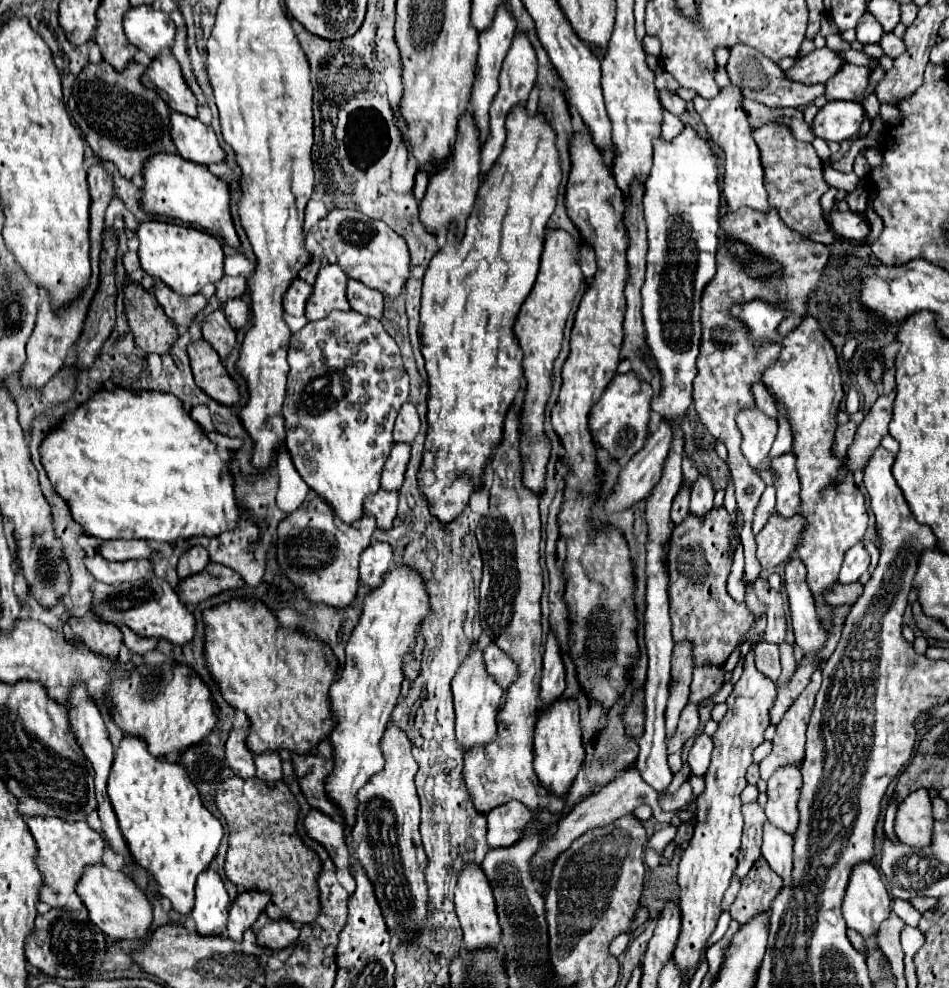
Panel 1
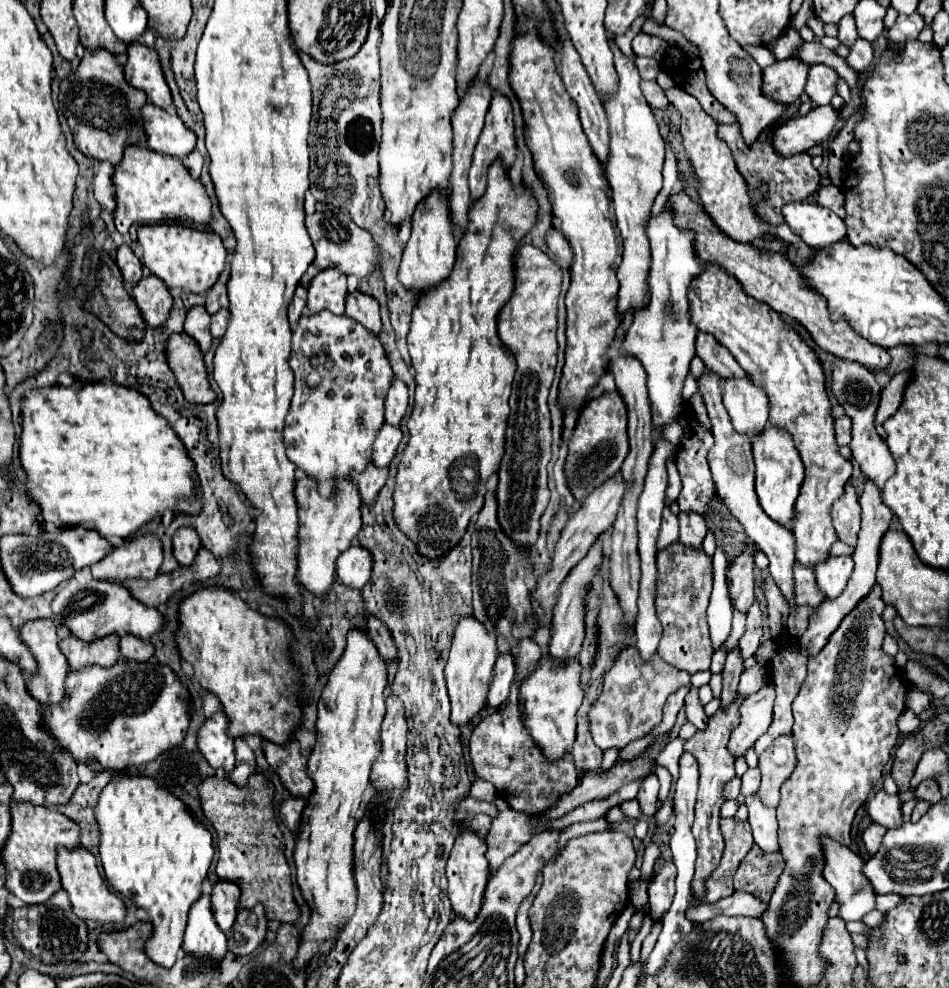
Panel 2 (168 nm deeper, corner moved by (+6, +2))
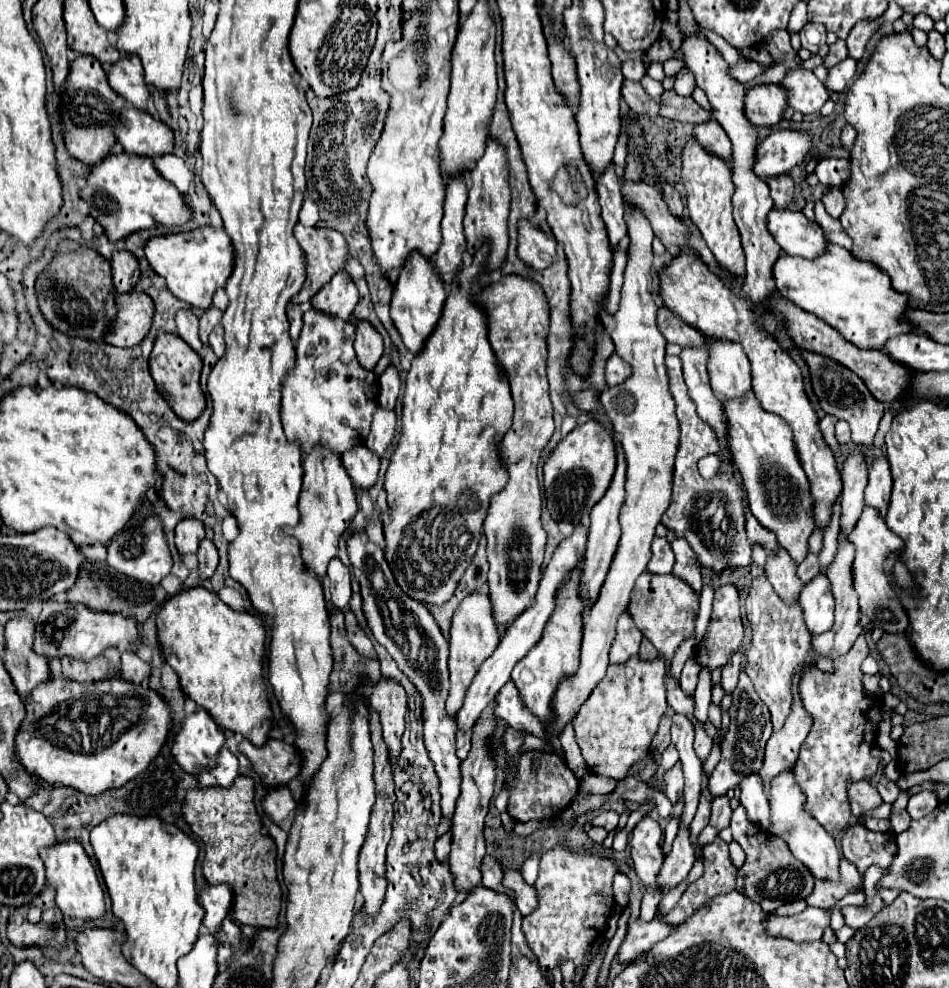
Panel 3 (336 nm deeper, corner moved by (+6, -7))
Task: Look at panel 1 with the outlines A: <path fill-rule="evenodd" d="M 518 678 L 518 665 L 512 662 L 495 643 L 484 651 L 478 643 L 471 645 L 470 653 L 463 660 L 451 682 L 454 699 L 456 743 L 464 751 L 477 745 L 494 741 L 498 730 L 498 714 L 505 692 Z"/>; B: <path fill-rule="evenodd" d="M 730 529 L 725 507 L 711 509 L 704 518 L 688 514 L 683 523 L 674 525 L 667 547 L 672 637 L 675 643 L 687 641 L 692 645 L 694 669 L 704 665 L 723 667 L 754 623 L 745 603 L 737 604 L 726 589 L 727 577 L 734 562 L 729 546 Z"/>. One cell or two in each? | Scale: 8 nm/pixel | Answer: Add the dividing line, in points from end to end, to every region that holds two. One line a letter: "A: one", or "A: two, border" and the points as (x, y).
A: two, border (483, 651), (482, 656), (486, 671), (505, 691)
B: one

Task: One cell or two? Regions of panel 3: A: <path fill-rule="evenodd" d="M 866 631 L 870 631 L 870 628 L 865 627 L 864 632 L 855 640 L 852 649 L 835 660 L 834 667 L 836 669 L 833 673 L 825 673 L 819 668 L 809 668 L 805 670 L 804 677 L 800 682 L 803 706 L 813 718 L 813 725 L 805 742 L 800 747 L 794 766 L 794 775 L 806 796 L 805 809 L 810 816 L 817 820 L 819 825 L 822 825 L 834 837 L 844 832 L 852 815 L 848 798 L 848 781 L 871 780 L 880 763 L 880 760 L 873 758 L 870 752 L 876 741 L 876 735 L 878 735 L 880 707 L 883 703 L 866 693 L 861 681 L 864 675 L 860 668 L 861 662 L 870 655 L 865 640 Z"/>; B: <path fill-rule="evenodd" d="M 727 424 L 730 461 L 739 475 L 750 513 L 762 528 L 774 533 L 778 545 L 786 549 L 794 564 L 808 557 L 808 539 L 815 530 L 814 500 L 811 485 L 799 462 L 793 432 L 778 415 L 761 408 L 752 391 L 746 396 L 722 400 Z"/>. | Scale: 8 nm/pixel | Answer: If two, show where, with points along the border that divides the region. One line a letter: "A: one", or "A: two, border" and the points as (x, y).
A: one
B: one

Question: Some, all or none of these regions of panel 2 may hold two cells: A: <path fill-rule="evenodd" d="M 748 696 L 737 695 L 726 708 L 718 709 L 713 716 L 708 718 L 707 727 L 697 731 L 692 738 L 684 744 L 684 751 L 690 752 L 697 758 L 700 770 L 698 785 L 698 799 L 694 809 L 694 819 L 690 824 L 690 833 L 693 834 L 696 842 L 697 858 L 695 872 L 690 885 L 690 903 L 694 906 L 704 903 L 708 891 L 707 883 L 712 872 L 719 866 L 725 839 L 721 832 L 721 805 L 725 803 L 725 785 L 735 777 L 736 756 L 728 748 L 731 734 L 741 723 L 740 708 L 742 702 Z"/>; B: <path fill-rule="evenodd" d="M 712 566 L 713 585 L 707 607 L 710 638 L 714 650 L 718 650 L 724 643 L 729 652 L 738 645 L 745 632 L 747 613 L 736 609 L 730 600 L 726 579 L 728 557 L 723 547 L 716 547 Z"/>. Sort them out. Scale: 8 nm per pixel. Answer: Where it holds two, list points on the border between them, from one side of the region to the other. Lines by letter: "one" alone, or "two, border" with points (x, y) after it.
A: one
B: two, border (733, 606), (731, 608), (731, 629), (724, 643)

